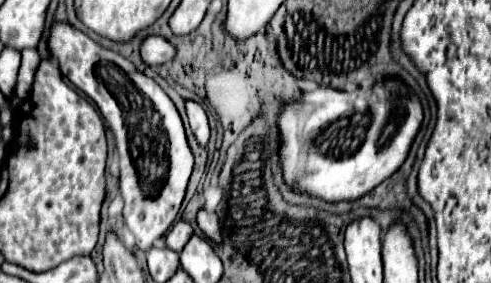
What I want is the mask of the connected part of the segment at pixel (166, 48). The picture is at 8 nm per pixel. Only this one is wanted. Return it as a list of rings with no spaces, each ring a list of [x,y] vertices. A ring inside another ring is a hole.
[[[149,35],[139,45],[141,57],[147,65],[163,65],[175,57],[175,47],[159,35]]]

